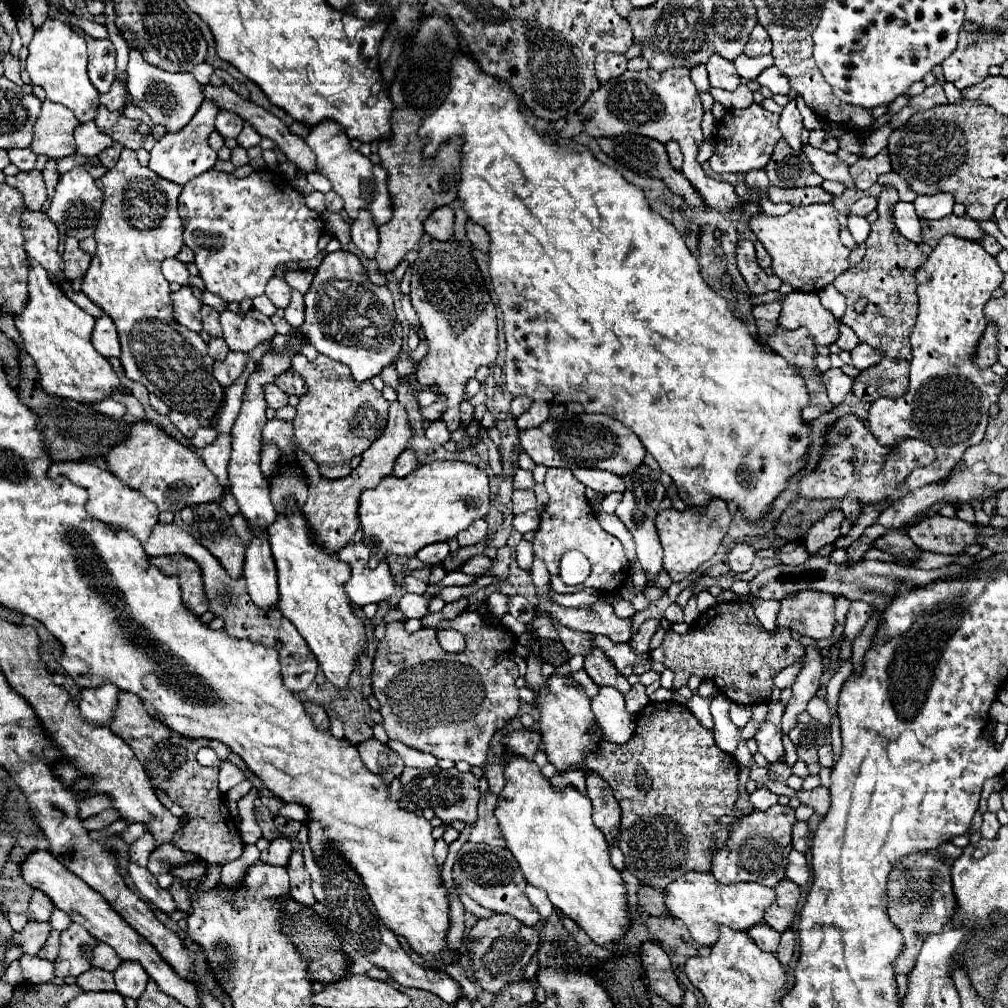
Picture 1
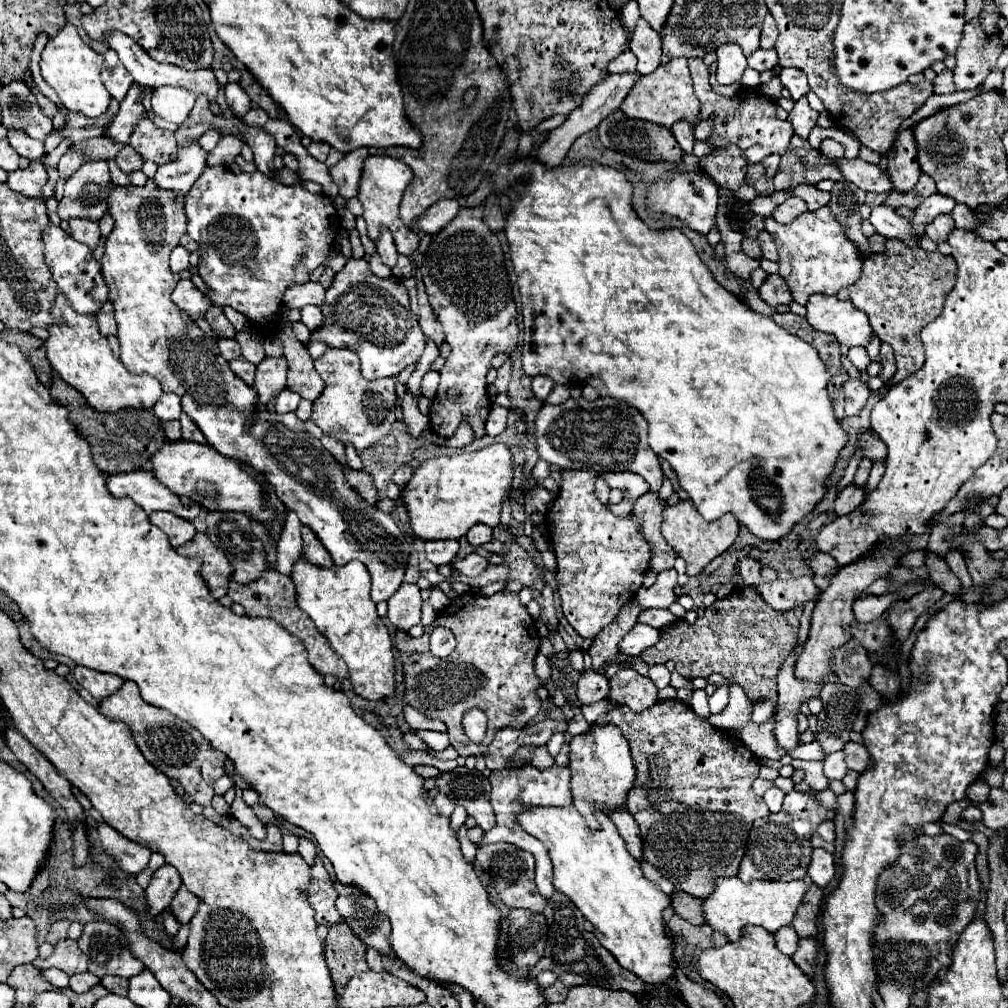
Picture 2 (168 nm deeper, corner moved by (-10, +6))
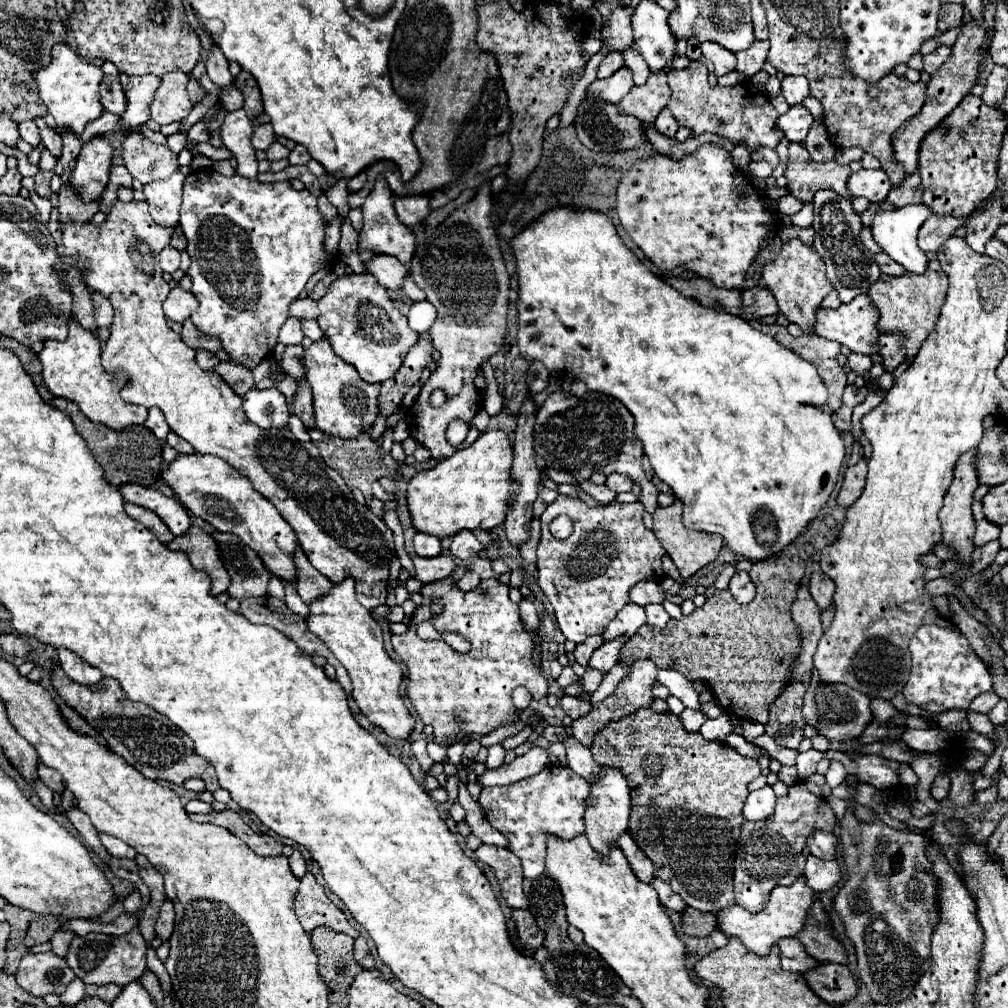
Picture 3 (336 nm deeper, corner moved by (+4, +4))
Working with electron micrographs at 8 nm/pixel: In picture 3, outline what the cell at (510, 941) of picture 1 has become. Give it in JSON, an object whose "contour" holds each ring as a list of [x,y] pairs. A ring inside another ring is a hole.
{"contour":[[[514,910],[512,916],[516,920],[516,928],[518,928],[522,948],[524,950],[536,950],[538,946],[542,946],[544,932],[536,926],[536,920],[530,914],[530,910]]]}

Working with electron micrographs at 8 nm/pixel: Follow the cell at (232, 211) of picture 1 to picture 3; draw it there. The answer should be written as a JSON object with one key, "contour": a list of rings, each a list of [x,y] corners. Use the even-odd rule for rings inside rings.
{"contour":[[[210,172],[202,180],[190,174],[184,182],[180,226],[188,238],[186,252],[192,260],[188,270],[194,282],[192,294],[200,302],[198,310],[190,316],[192,324],[196,324],[202,334],[218,338],[232,364],[246,366],[248,370],[256,368],[264,358],[272,356],[278,344],[278,332],[290,318],[288,308],[300,298],[310,276],[332,264],[324,252],[326,224],[318,212],[316,198],[308,190],[294,190],[290,182],[264,184],[240,174],[228,178],[218,172]]]}

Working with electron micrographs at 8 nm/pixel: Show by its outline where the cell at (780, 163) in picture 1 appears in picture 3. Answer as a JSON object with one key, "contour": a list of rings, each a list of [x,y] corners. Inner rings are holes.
{"contour":[[[790,144],[790,160],[786,168],[786,178],[790,186],[790,194],[802,202],[812,202],[818,190],[834,190],[846,200],[852,202],[852,194],[848,192],[848,176],[852,174],[850,166],[830,162],[814,162],[802,144]]]}

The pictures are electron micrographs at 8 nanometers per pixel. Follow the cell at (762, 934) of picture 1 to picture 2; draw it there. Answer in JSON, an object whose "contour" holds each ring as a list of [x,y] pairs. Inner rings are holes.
{"contour":[[[782,926],[778,932],[774,932],[776,938],[776,946],[780,952],[784,952],[786,956],[792,956],[796,950],[796,942],[798,942],[798,934],[792,926]]]}

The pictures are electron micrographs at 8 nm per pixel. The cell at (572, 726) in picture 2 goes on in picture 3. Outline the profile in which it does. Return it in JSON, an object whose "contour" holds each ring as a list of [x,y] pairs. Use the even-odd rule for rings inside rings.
{"contour":[[[566,738],[564,742],[566,746],[566,756],[568,756],[568,766],[582,776],[584,780],[588,780],[590,784],[596,784],[596,780],[600,778],[600,764],[596,764],[592,760],[592,752],[590,748],[584,748],[576,738]]]}

